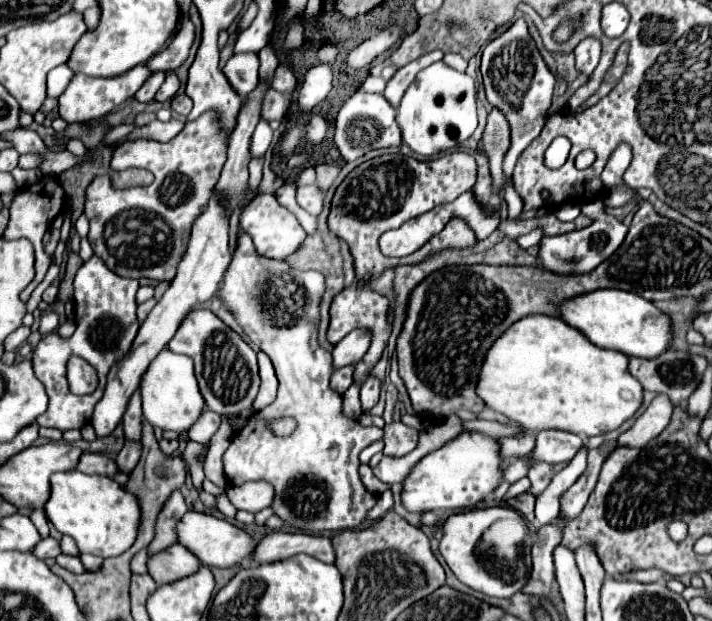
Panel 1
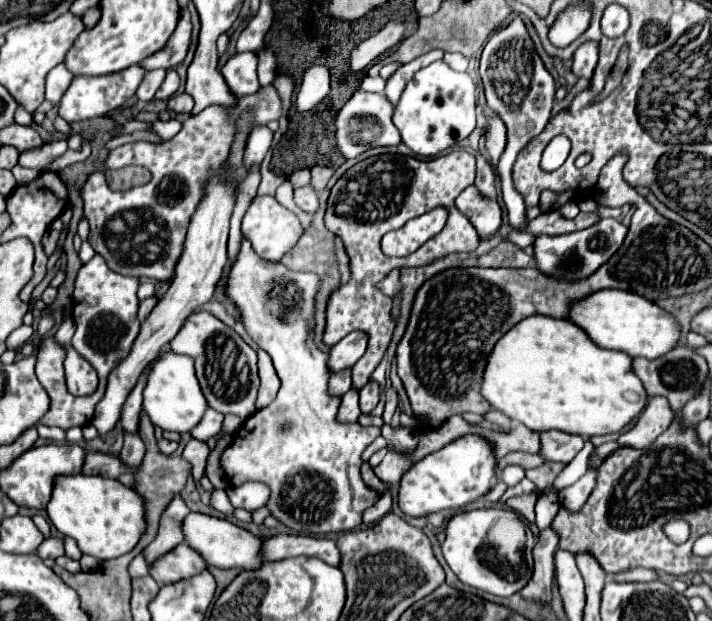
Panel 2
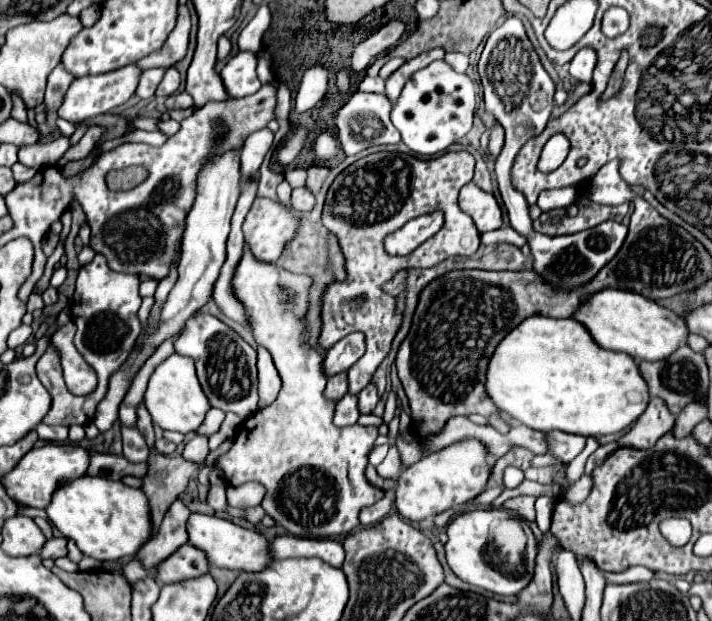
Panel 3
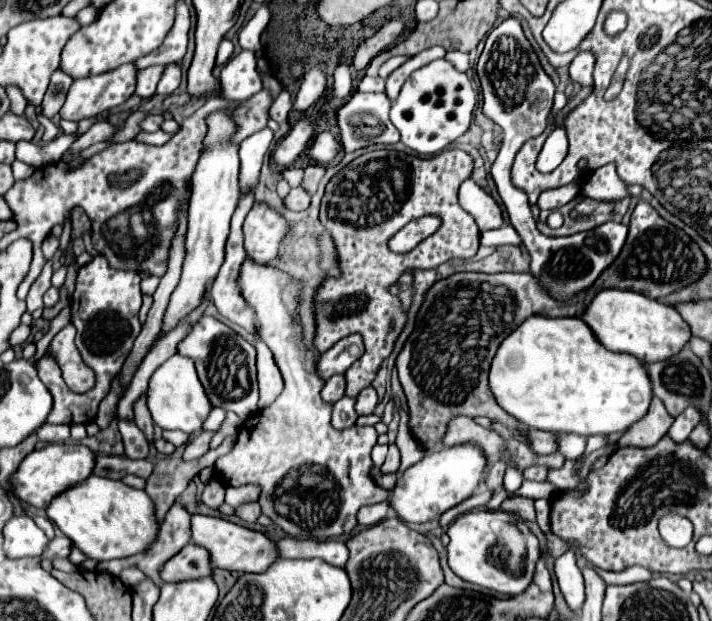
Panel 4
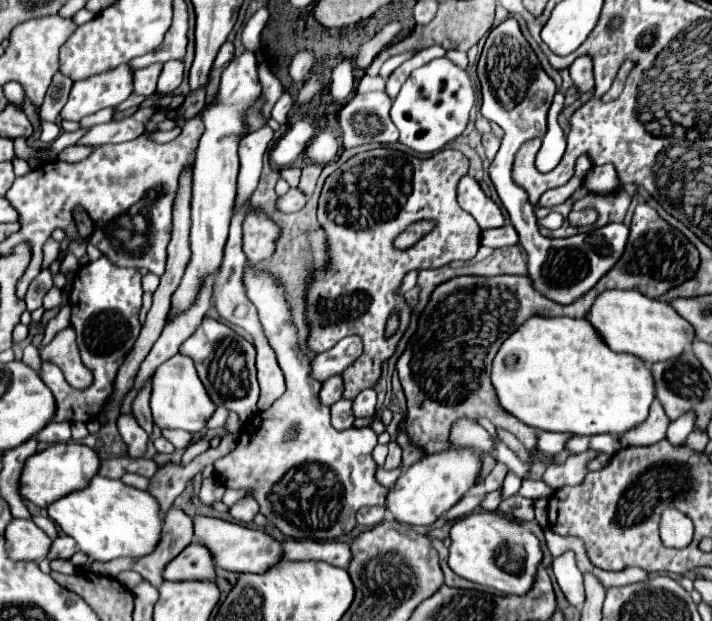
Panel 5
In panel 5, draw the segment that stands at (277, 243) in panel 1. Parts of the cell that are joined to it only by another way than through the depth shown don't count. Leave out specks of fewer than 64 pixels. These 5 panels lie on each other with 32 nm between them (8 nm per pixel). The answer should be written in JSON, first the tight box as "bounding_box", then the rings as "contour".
{"bounding_box":[244,212,278,264],"contour":[[[254,212],[244,220],[244,254],[248,264],[258,264],[274,252],[278,226],[262,212]]]}

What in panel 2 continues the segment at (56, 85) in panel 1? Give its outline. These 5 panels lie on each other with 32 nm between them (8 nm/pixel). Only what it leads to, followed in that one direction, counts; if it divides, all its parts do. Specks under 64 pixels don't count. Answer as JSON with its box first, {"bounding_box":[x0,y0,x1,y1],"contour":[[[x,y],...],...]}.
{"bounding_box":[46,64,74,106],"contour":[[[58,64],[46,78],[46,100],[52,102],[54,106],[58,106],[60,98],[68,90],[72,78],[74,78],[72,72],[68,72],[68,68],[64,64]]]}

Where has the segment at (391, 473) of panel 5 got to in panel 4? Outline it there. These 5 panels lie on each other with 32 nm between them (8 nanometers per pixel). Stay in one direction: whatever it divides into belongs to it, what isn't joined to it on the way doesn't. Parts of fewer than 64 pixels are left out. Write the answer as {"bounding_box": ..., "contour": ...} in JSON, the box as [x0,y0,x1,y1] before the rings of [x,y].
{"bounding_box":[372,468,396,490],"contour":[[[380,468],[372,470],[372,478],[376,480],[376,484],[380,484],[386,490],[392,490],[396,484],[396,474],[384,474]]]}

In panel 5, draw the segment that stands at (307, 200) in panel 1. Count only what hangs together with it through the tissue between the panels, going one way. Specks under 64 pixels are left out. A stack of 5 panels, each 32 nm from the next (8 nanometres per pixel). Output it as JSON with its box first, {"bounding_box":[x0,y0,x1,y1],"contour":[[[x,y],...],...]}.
{"bounding_box":[276,188,306,214],"contour":[[[290,188],[284,196],[280,196],[276,200],[276,210],[282,212],[282,214],[290,214],[290,212],[296,212],[300,210],[304,204],[306,204],[306,196],[298,190],[298,188]]]}

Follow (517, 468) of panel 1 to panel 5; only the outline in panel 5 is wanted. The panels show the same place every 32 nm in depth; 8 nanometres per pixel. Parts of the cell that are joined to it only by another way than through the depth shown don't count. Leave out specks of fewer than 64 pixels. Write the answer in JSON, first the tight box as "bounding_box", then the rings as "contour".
{"bounding_box":[502,472,520,500],"contour":[[[508,472],[508,476],[506,476],[506,480],[504,480],[504,486],[502,486],[502,498],[506,500],[506,498],[510,498],[510,496],[514,496],[518,490],[520,490],[520,478],[518,476],[514,476],[512,472]]]}

